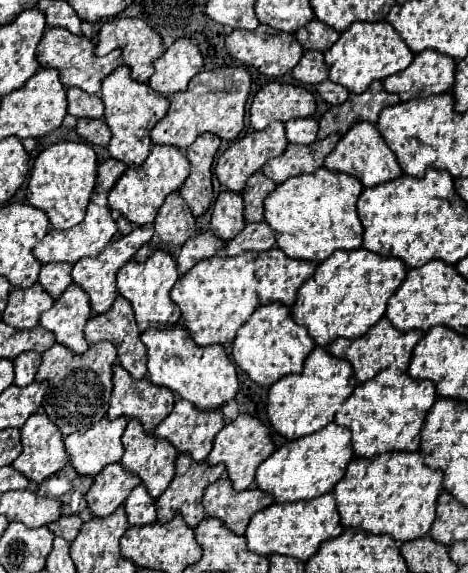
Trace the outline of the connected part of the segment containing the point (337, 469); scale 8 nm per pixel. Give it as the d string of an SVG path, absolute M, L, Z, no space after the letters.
M329 423L319 433L289 441L283 447L279 447L269 459L265 459L257 467L255 483L265 493L271 493L277 503L309 501L331 491L335 483L343 477L351 459L351 433L347 433L345 427Z

